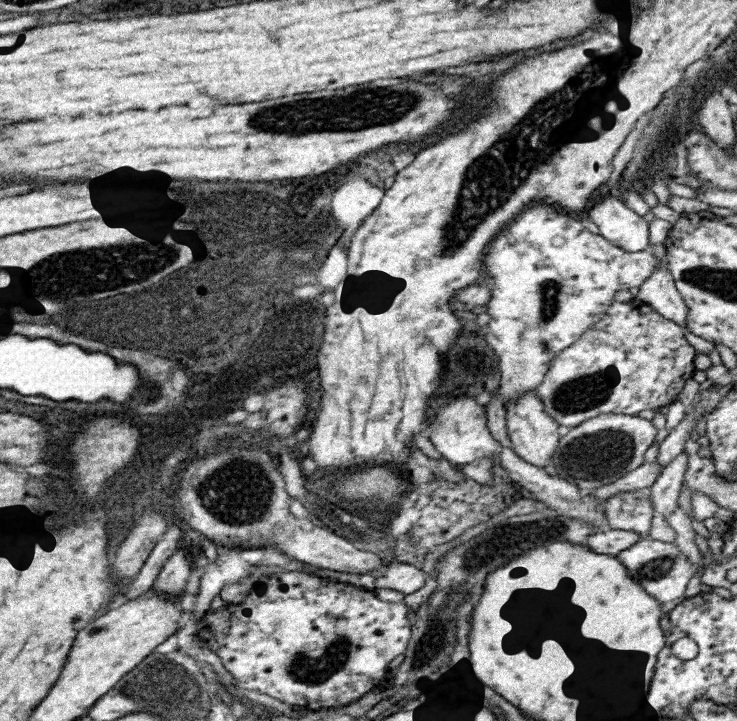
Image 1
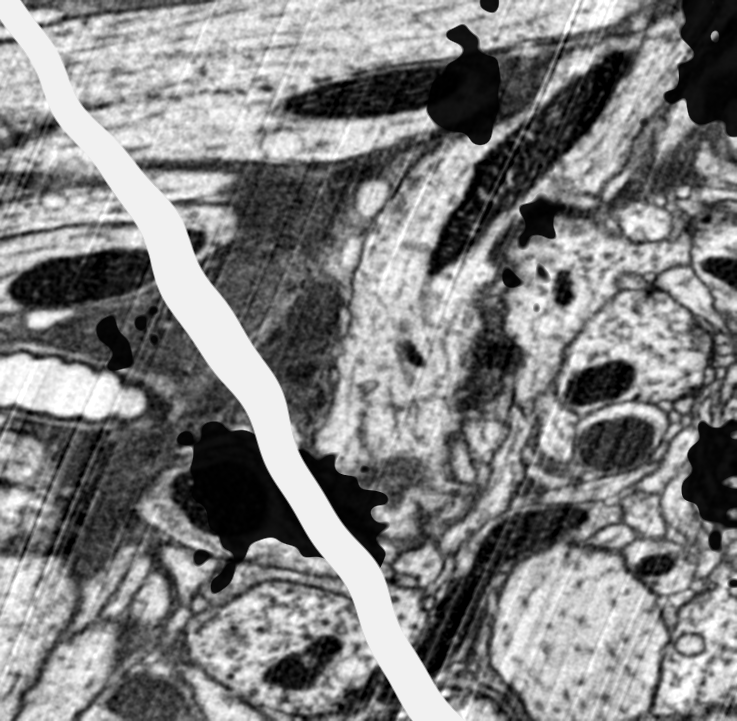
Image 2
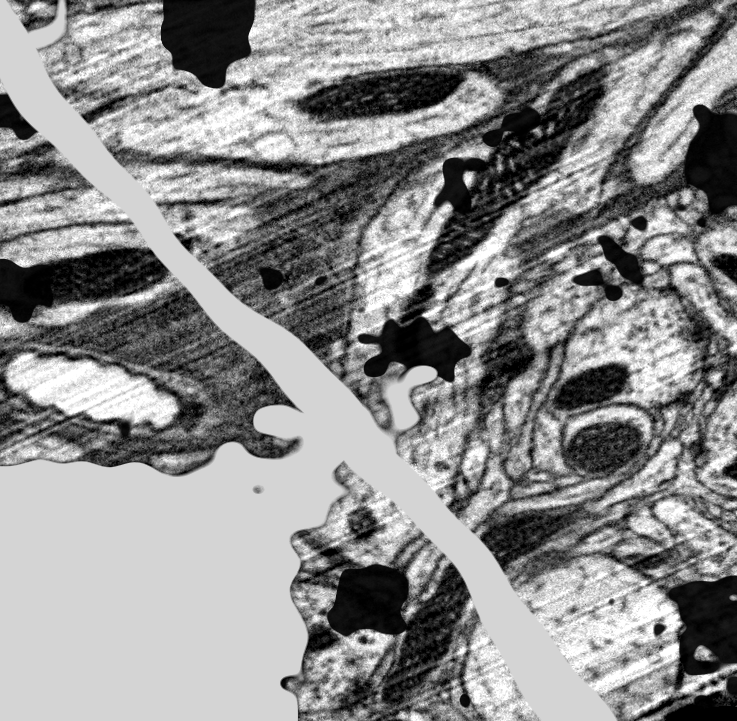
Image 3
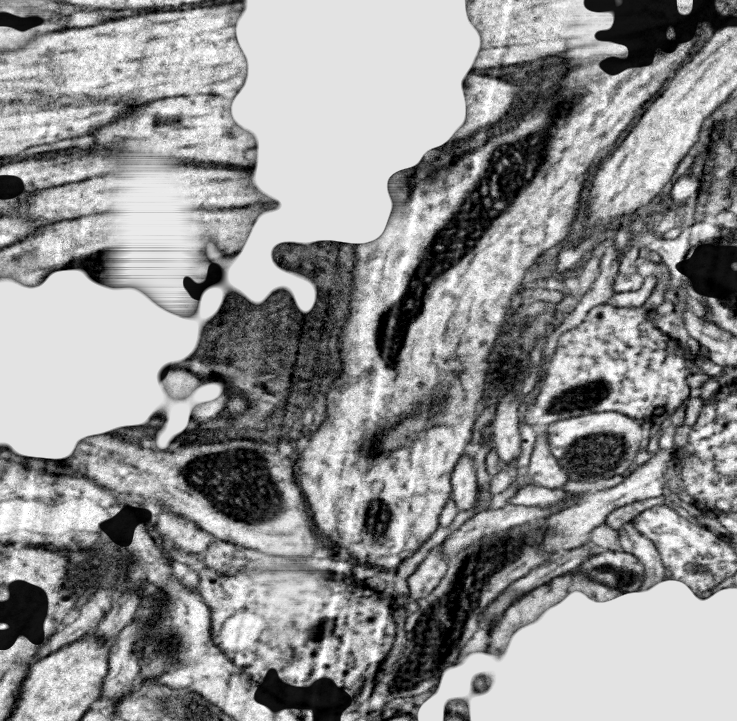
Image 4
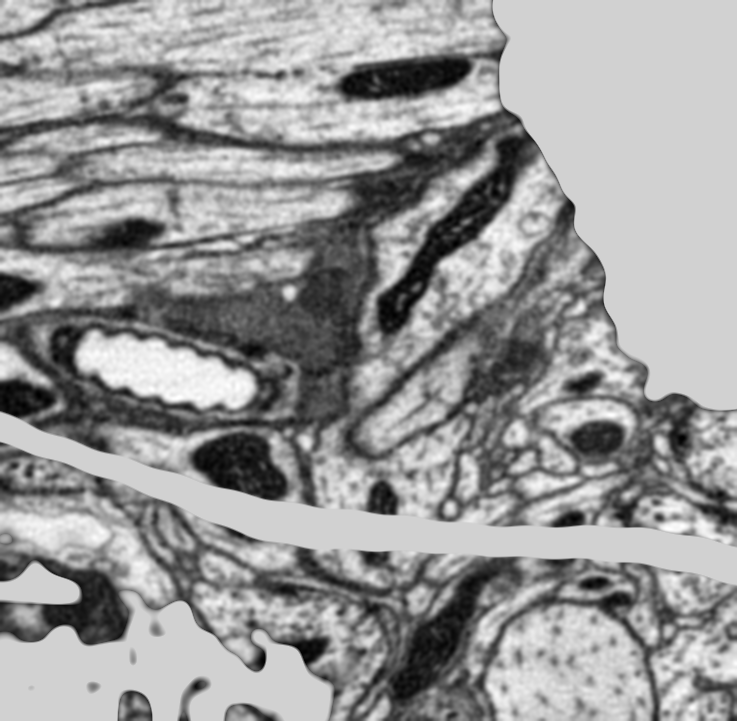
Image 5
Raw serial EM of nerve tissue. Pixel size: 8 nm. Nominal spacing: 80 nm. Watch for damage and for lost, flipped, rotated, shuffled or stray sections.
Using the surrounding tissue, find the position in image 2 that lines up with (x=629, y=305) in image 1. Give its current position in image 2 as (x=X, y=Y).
(x=647, y=294)

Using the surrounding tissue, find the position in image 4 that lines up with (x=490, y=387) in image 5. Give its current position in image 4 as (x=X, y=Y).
(x=486, y=406)

